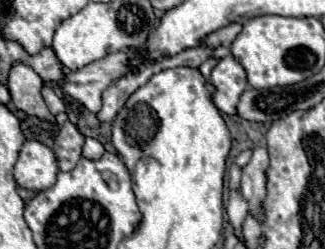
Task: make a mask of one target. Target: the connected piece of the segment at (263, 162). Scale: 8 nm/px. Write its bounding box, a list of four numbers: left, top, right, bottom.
[241,146,269,214]

